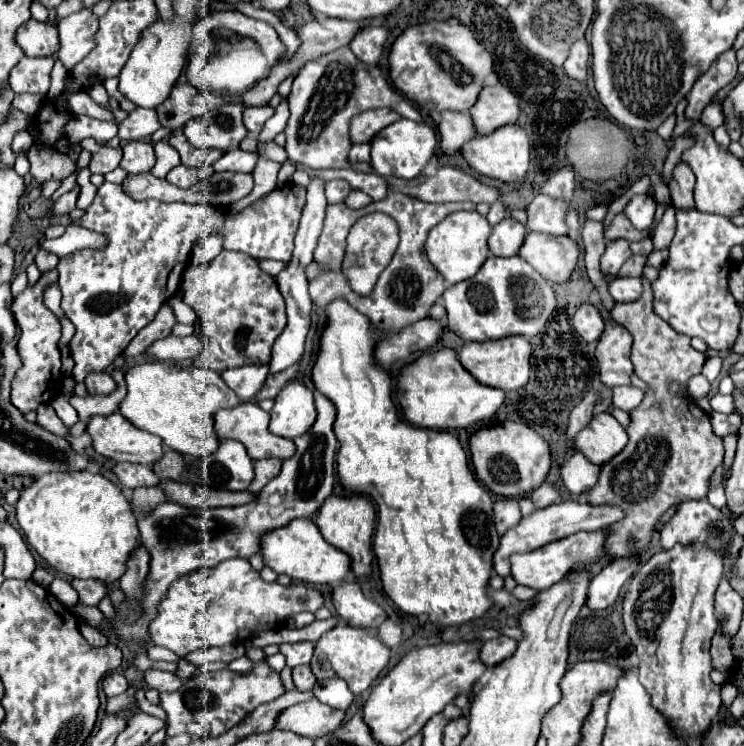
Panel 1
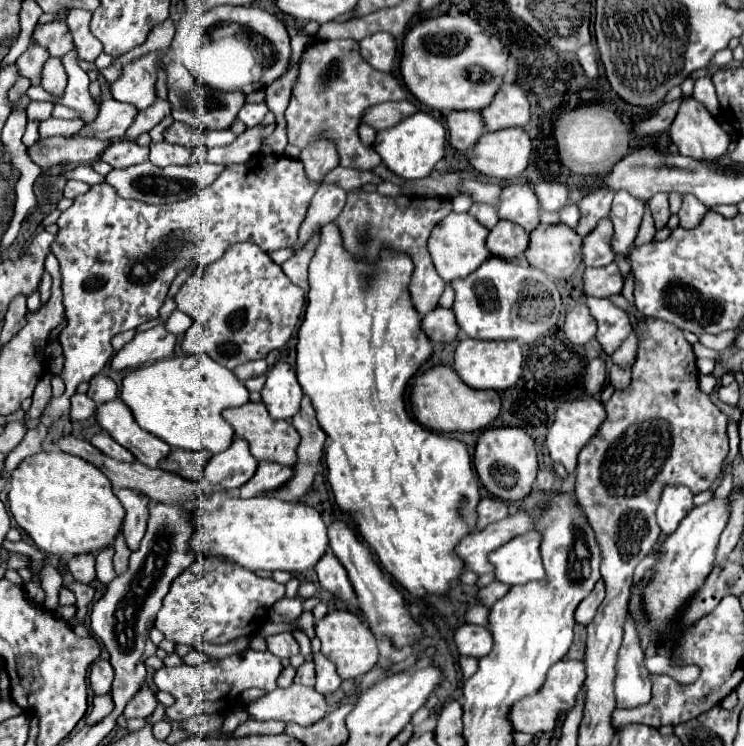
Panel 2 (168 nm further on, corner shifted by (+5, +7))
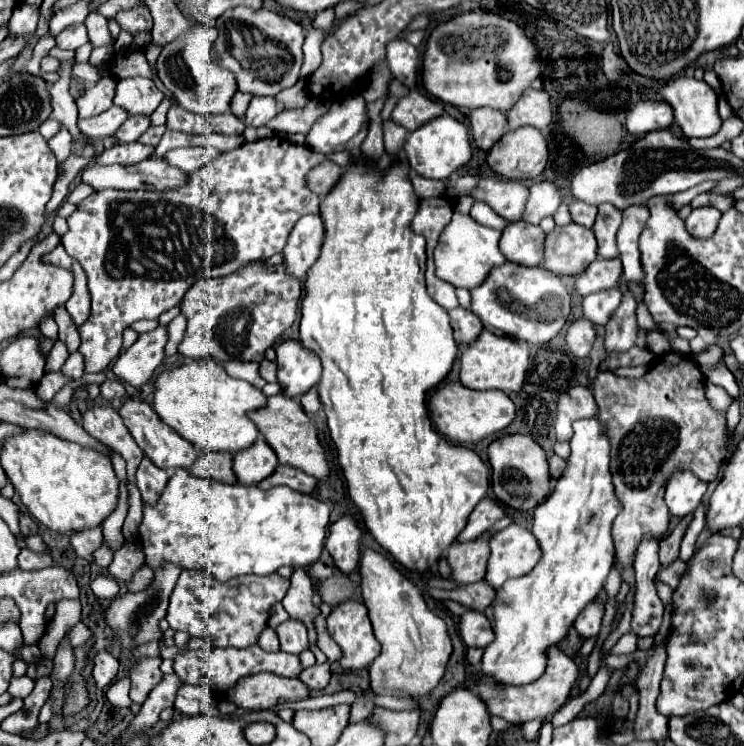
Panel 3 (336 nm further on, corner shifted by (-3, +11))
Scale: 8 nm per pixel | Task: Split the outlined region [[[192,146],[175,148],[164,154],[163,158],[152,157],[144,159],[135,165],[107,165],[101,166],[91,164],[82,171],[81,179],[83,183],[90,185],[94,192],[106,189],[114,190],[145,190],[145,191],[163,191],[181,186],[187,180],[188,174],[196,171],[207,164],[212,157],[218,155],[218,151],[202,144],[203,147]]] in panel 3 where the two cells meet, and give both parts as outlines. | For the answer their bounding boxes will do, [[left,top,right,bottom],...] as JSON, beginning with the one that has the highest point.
[[163,144,218,174],[82,156,188,192]]

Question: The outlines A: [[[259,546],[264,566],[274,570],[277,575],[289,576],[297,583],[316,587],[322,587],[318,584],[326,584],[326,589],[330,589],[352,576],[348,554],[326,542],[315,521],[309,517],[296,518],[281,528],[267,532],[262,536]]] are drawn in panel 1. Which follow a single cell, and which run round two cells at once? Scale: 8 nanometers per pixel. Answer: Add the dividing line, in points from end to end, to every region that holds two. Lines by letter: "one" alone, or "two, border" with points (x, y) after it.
A: one

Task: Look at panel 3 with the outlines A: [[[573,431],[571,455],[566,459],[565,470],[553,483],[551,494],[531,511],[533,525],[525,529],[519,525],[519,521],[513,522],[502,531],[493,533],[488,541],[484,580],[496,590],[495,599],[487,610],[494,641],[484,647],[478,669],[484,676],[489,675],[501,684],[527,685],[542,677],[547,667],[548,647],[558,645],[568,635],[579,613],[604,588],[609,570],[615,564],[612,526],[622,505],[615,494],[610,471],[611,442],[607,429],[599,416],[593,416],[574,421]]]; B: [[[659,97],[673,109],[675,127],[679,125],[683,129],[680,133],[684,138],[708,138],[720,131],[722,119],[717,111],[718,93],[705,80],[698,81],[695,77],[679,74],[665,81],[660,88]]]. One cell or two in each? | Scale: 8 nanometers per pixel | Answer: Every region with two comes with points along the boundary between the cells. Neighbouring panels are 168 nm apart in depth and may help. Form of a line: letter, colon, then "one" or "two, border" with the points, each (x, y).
A: two, border (530, 527), (529, 529), (540, 551), (538, 561), (523, 576), (507, 579), (495, 589)
B: one

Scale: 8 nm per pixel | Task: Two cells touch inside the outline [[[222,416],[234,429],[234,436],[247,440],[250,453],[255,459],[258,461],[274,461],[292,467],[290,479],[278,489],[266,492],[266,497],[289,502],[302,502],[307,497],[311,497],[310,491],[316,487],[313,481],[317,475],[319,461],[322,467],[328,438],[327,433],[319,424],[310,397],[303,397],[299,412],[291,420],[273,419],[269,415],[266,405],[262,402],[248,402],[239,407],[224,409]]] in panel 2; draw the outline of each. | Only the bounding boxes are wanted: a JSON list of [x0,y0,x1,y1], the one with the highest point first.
[[265,397,328,502],[222,402,300,467]]

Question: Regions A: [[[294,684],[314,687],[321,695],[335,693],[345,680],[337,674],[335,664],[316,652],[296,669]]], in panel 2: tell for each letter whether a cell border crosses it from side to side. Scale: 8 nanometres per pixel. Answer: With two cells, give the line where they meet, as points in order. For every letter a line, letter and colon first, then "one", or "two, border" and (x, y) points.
A: two, border (311, 658), (315, 665), (314, 686)

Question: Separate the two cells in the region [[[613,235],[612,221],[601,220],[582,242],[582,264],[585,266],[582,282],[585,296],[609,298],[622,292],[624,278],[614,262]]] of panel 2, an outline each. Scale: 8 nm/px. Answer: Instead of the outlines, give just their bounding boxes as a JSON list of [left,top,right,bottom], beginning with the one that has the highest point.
[[582,219,614,268],[582,262,624,298]]

